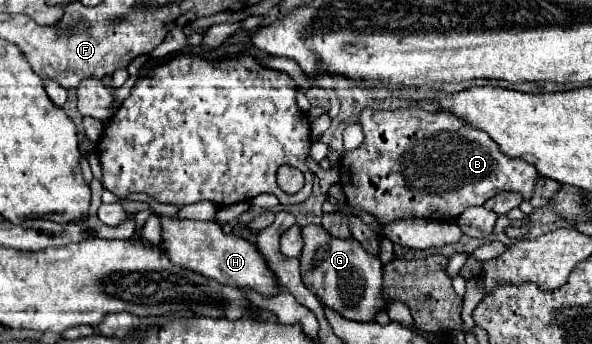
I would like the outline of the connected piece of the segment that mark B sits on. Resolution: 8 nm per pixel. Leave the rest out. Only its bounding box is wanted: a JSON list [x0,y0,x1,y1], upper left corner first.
[341,108,539,224]

